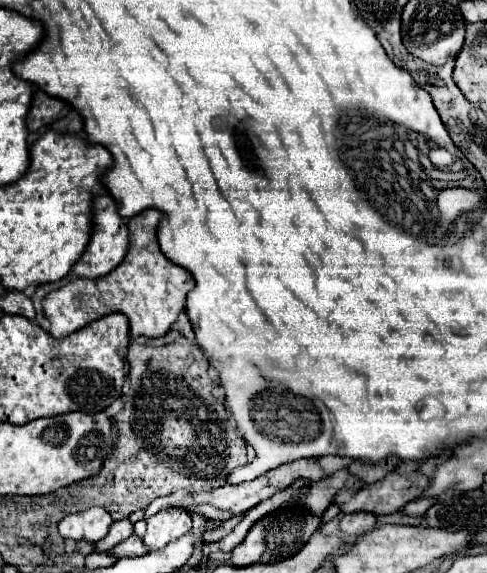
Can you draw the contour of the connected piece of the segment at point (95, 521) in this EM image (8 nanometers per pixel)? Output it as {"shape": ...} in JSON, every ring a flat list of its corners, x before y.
{"shape":[[87,508,77,514,69,514,59,522,59,534,71,540,99,542,107,536,111,516,105,508]]}

